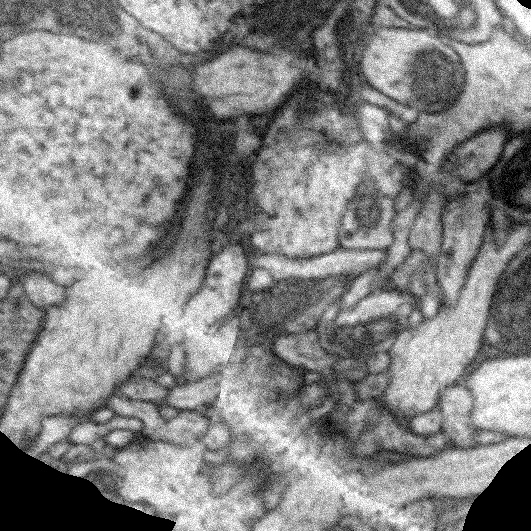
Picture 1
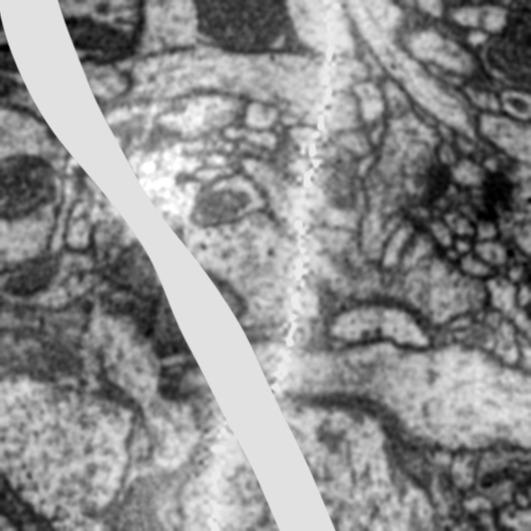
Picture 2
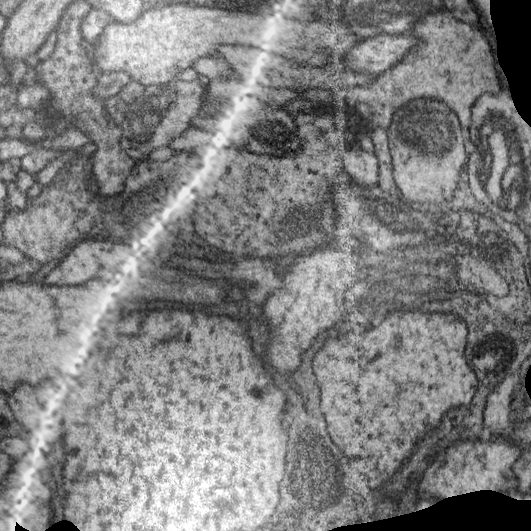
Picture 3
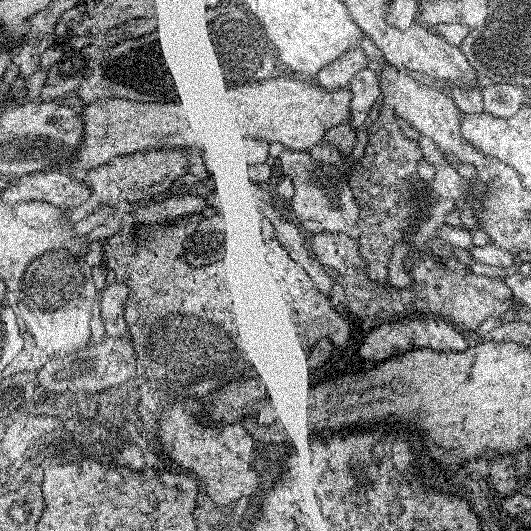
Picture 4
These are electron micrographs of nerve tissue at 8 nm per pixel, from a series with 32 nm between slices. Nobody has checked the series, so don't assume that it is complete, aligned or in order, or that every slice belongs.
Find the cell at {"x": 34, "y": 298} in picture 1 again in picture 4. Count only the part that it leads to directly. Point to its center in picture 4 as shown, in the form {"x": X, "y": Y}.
{"x": 503, "y": 481}

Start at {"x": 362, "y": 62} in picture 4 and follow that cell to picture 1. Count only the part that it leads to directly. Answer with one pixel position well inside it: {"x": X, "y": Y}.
{"x": 455, "y": 402}

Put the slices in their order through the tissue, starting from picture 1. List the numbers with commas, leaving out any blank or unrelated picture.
1, 3, 2, 4

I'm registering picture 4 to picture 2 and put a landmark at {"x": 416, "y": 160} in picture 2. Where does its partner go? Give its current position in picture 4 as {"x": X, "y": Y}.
{"x": 393, "y": 180}

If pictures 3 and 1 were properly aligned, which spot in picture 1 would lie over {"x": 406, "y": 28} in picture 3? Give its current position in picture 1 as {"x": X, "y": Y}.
{"x": 517, "y": 134}

